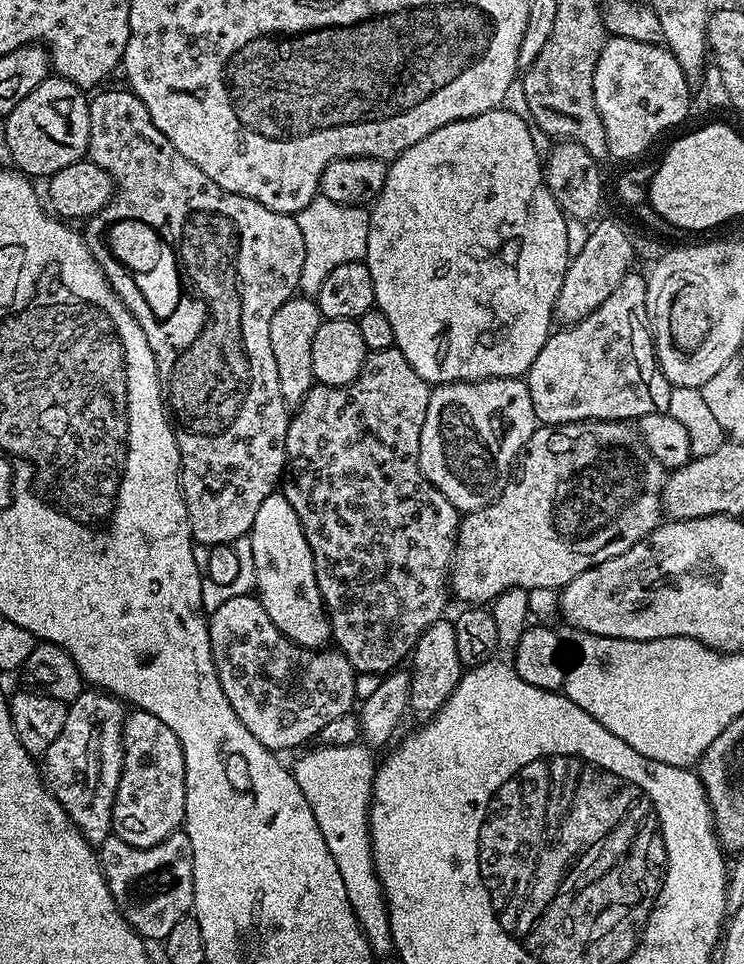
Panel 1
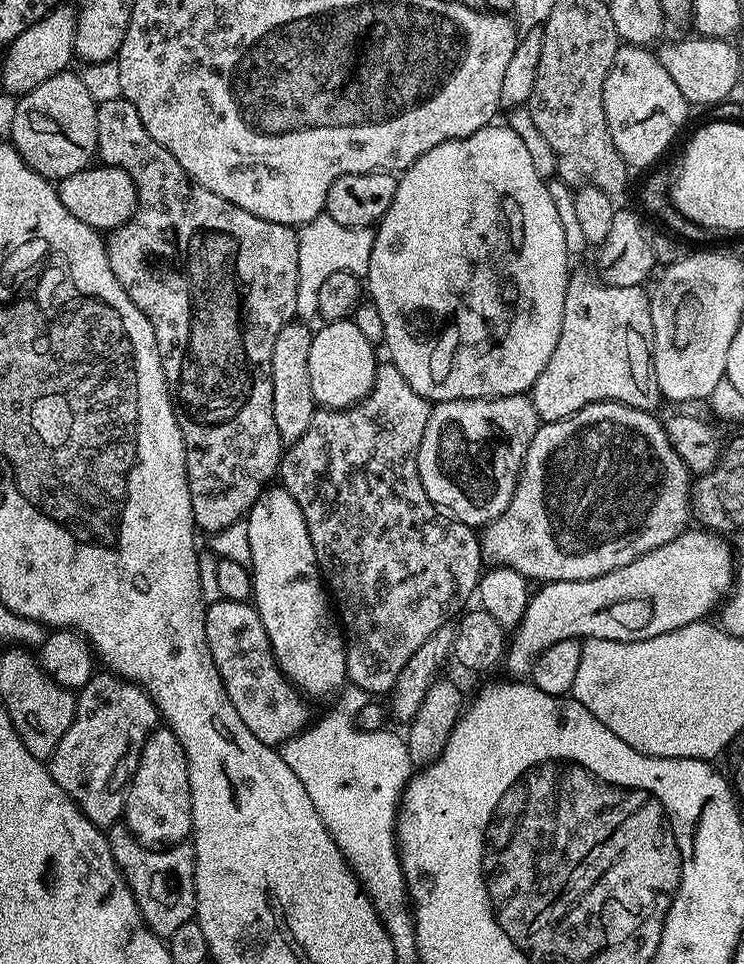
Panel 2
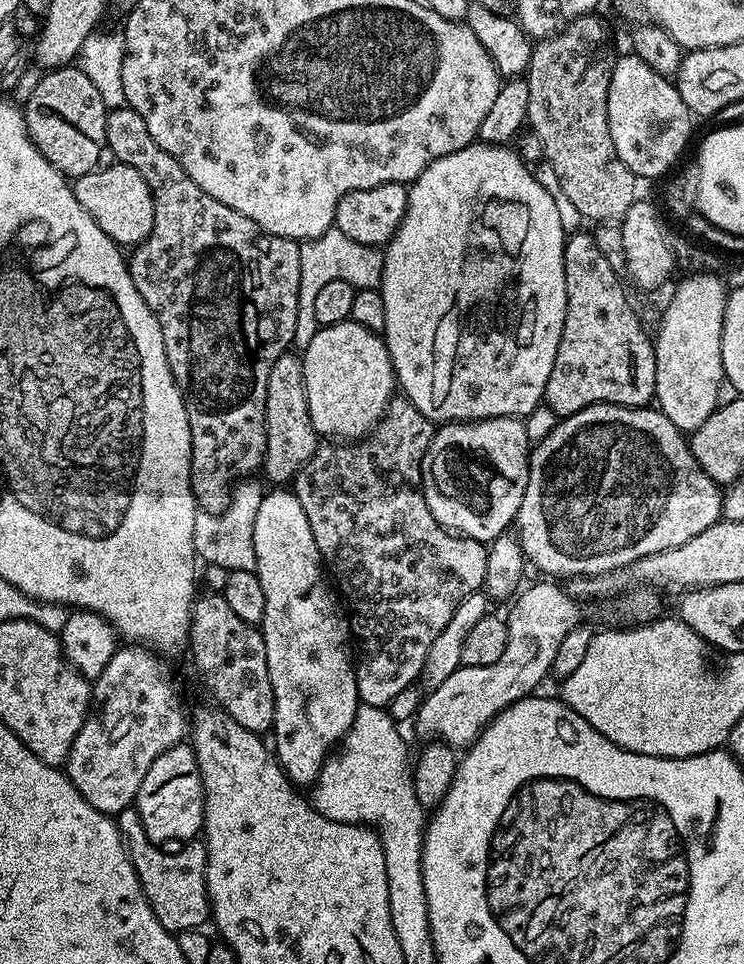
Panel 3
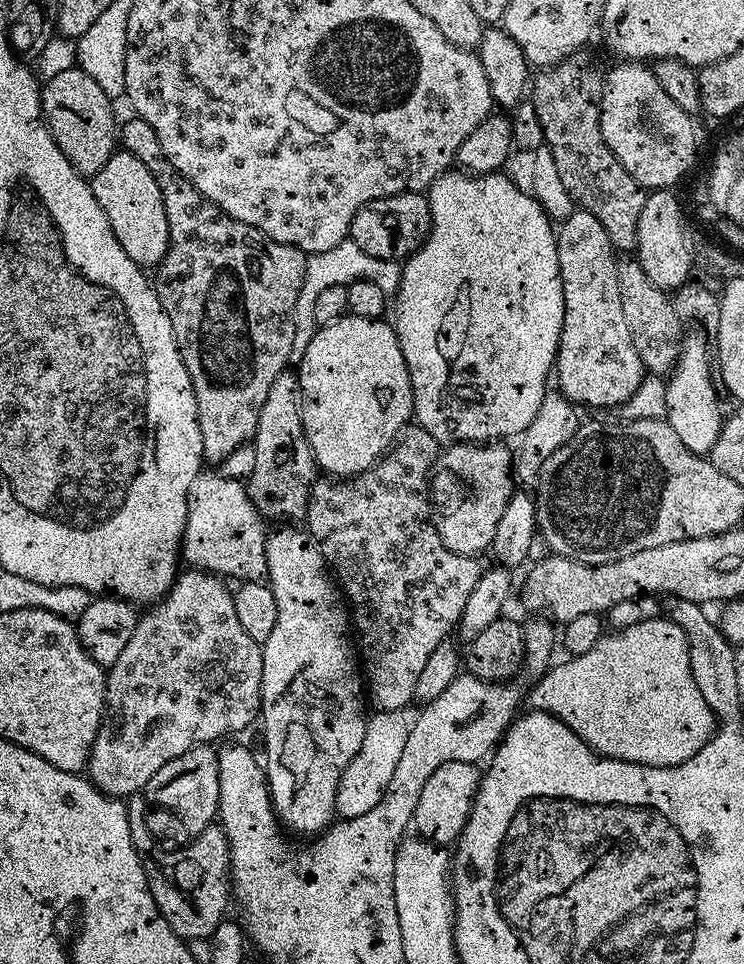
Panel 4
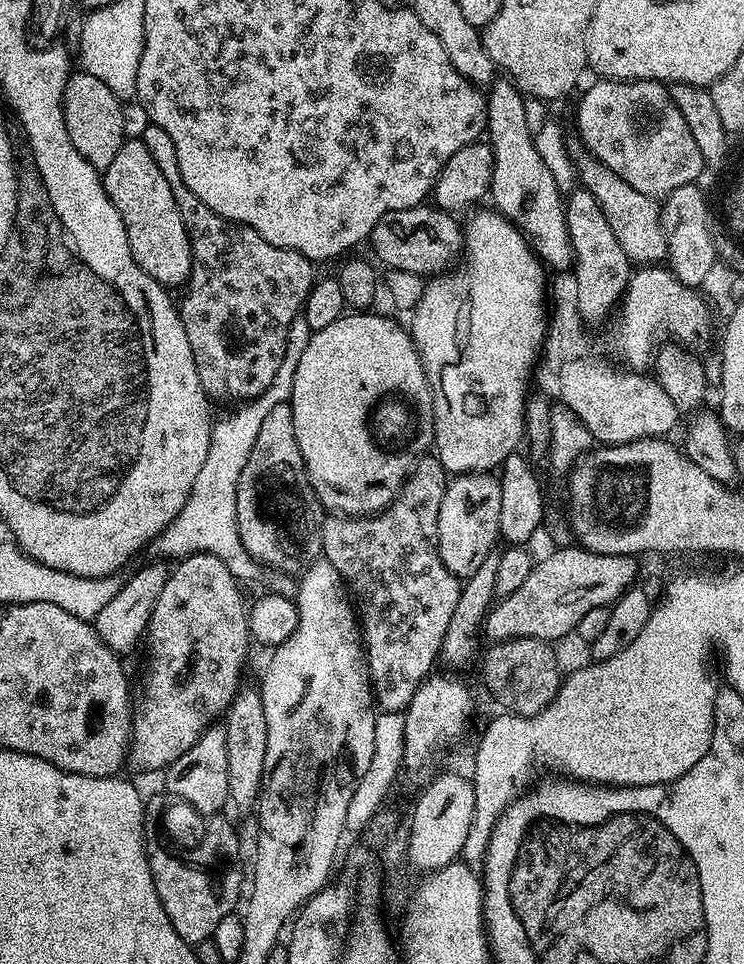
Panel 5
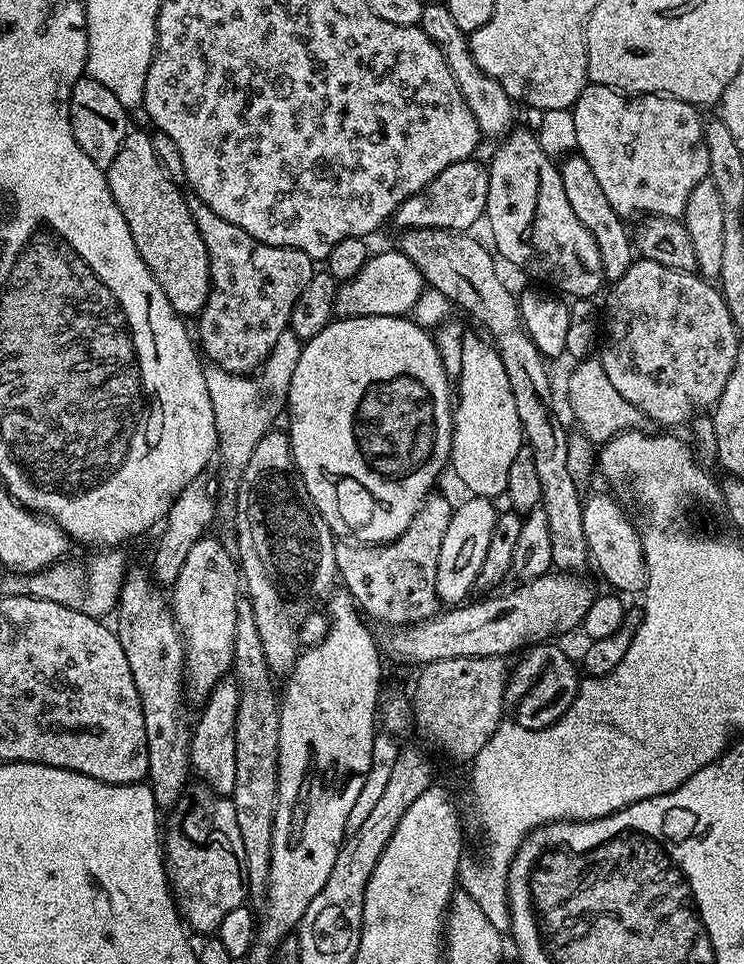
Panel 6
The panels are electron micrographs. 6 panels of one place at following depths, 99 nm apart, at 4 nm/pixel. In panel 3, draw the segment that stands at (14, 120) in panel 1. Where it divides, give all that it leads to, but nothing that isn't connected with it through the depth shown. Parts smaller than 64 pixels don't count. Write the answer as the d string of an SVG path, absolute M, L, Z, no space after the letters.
M79 66L54 68L43 73L38 88L30 100L23 104L24 121L28 127L28 136L38 146L38 150L63 176L75 178L92 172L101 163L100 155L106 152L106 118L109 109L98 95L98 89L90 83L90 78L82 74Z

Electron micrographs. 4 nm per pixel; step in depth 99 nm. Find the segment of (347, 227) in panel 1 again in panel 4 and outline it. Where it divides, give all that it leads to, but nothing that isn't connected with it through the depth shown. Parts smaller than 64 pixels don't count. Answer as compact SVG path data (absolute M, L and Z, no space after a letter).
M351 238L343 240L338 246L330 246L330 250L311 253L306 259L306 274L302 282L302 290L298 294L296 303L296 333L294 334L294 346L290 350L290 361L298 366L302 362L302 354L306 354L306 346L310 346L310 338L314 338L317 325L312 318L314 310L314 298L322 294L329 286L353 284L355 280L369 280L374 286L382 289L382 294L388 297L395 297L400 285L401 265L394 260L383 260L366 254Z

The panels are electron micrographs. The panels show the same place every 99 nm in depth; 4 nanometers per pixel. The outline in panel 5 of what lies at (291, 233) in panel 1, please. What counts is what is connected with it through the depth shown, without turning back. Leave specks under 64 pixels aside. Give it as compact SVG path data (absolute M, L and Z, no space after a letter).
M148 122L145 125L142 133L144 145L146 150L150 150L150 158L158 162L158 170L162 170L166 182L170 182L170 191L174 194L174 202L178 202L178 214L182 214L192 251L192 269L186 285L188 296L178 300L178 311L186 330L186 342L190 342L190 350L194 354L200 385L213 401L252 401L267 390L282 366L288 345L288 331L301 315L304 300L314 283L313 261L307 260L300 252L270 246L270 242L266 242L266 238L262 238L253 228L214 214L214 210L210 210L210 206L206 206L206 202L198 199L190 186L182 182L182 174L178 170L178 152L174 150L170 134L166 134L166 130L157 124Z

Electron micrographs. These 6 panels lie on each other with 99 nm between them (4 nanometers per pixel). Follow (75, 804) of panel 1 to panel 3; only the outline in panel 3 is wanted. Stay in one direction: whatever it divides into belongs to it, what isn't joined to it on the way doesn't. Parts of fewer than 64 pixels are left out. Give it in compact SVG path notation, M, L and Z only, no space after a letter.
M117 647L114 658L106 662L106 670L102 670L102 674L98 674L92 684L90 715L70 746L66 775L68 781L78 790L78 794L82 794L82 798L86 798L86 802L90 802L94 810L118 814L124 808L133 807L142 786L142 778L146 778L146 770L150 770L154 758L185 739L186 720L184 724L180 696L176 693L175 686L167 680L168 672L160 665L160 660L161 657L151 648Z

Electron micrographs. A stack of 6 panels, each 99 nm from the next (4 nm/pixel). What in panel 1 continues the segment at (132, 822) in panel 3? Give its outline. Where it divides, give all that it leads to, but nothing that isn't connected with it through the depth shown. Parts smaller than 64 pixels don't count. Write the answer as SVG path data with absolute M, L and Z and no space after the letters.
M182 830L149 848L130 846L113 834L99 844L98 855L116 907L145 941L163 942L174 922L193 911L192 851L190 838Z

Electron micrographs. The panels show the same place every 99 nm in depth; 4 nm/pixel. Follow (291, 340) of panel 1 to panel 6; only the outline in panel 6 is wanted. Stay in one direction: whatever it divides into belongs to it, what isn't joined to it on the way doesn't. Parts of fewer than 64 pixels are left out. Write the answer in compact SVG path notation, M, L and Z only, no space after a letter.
M269 430L265 433L243 472L239 473L238 480L238 567L247 598L253 604L254 622L258 626L269 670L273 677L284 678L292 671L302 651L301 629L304 621L317 607L316 599L333 587L332 579L337 579L337 541L300 480L287 431Z

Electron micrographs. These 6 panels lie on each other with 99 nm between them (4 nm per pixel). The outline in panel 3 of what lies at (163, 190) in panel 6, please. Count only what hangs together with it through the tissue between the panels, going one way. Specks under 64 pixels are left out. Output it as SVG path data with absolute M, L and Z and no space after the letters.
M112 162L109 168L104 167L97 166L92 172L75 177L72 184L74 198L115 244L141 244L154 226L154 202L150 186L146 178L134 170L134 166Z

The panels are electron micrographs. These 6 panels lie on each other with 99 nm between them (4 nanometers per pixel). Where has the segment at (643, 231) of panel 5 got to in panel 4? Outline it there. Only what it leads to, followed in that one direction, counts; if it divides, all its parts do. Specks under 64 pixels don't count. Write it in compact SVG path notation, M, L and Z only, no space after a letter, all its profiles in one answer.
M584 50L573 52L551 68L543 69L531 85L530 100L532 96L532 108L544 135L543 143L550 154L554 154L566 194L570 194L577 209L594 214L594 218L602 222L602 230L606 230L613 248L628 254L636 246L638 214L642 214L646 192L637 180L630 178L602 138L600 103L605 73L602 68L600 72L586 53Z

